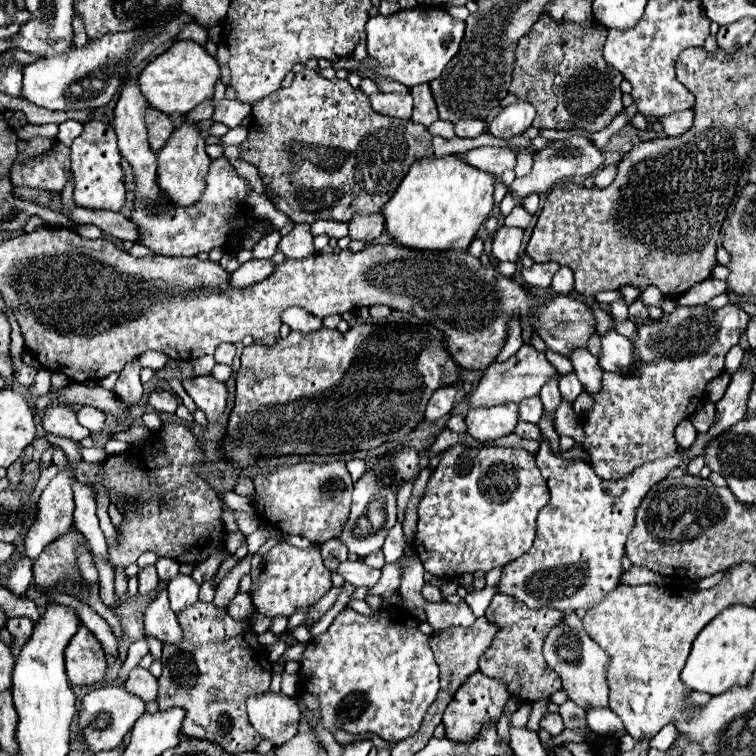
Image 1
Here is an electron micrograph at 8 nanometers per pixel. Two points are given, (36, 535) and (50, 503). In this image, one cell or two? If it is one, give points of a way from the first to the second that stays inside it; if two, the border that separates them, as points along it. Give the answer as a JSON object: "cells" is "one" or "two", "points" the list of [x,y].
{"cells":"one","points":[[49,522]]}

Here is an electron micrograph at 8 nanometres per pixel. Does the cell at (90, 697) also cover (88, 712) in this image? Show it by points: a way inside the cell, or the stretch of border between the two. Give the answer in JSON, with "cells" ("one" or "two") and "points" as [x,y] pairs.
{"cells":"one","points":[[90,705]]}

